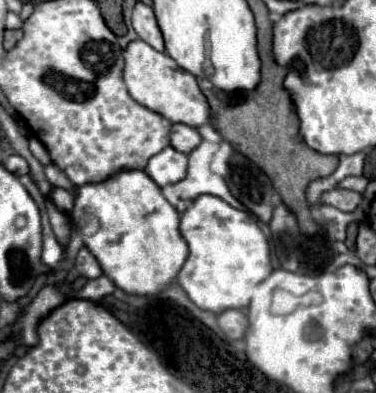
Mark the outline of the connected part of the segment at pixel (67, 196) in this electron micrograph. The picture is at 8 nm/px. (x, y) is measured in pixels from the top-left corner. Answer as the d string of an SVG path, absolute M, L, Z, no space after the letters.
M55 189L53 191L53 203L55 203L55 207L59 209L59 211L63 211L63 213L71 213L73 211L73 205L75 205L75 197L69 193L69 191L65 191L65 189Z

